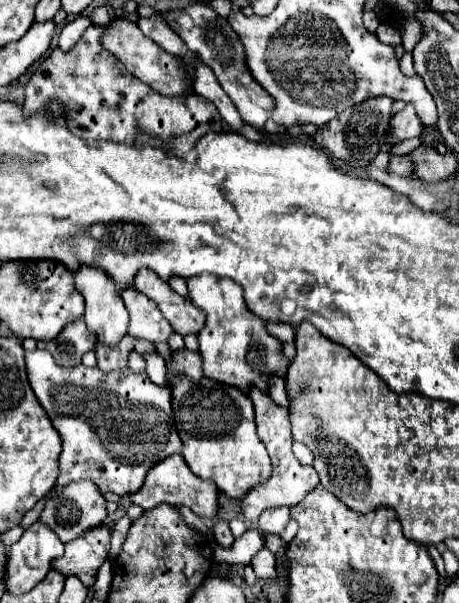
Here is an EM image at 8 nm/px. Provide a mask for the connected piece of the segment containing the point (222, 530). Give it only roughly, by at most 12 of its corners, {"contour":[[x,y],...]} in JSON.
{"contour":[[216,522],[214,538],[222,548],[234,544],[228,522]]}

